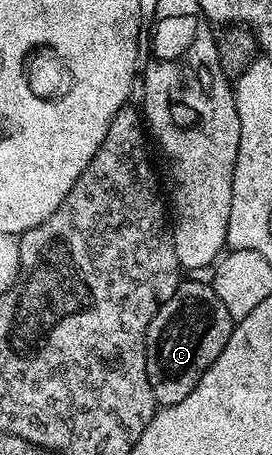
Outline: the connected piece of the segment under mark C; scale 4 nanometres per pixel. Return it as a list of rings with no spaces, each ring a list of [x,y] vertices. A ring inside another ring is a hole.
[[[182,281],[180,288],[155,312],[145,337],[147,380],[158,407],[179,404],[203,380],[207,368],[219,360],[219,352],[227,348],[235,319],[219,300],[212,285]]]

